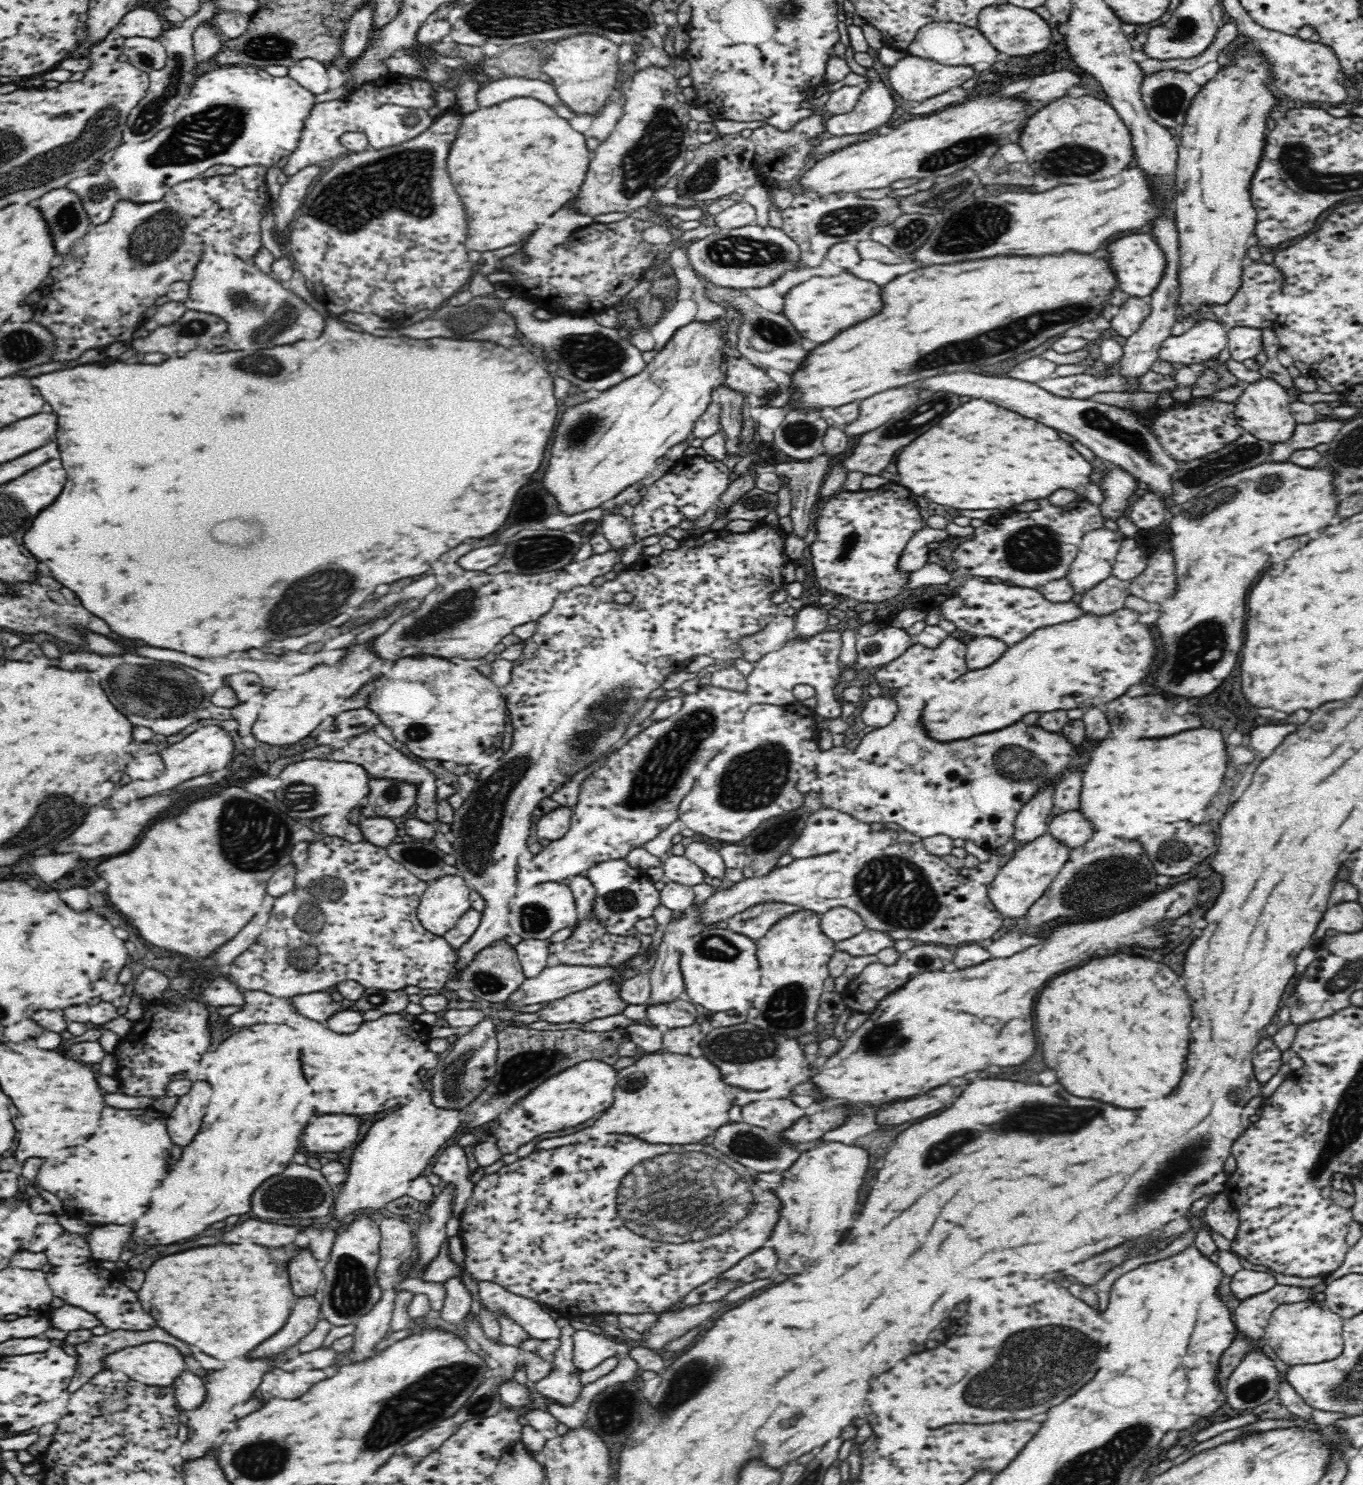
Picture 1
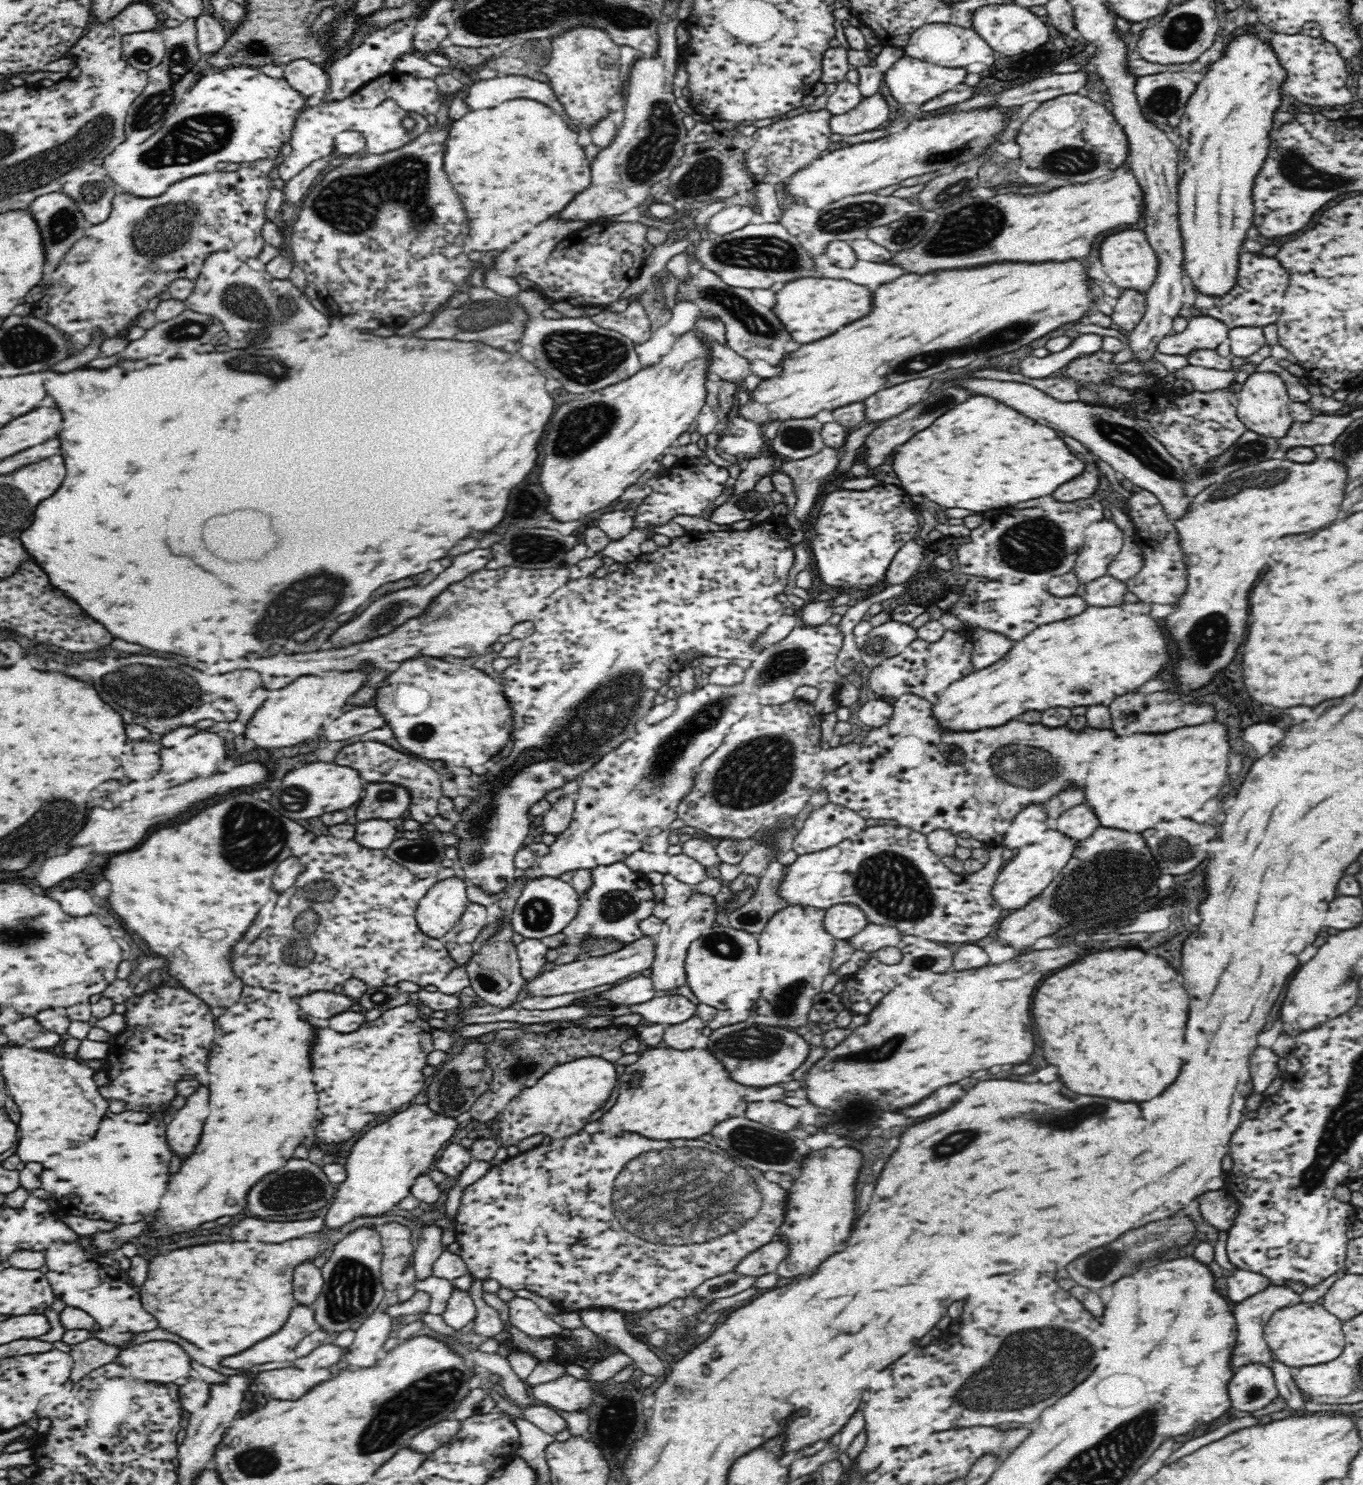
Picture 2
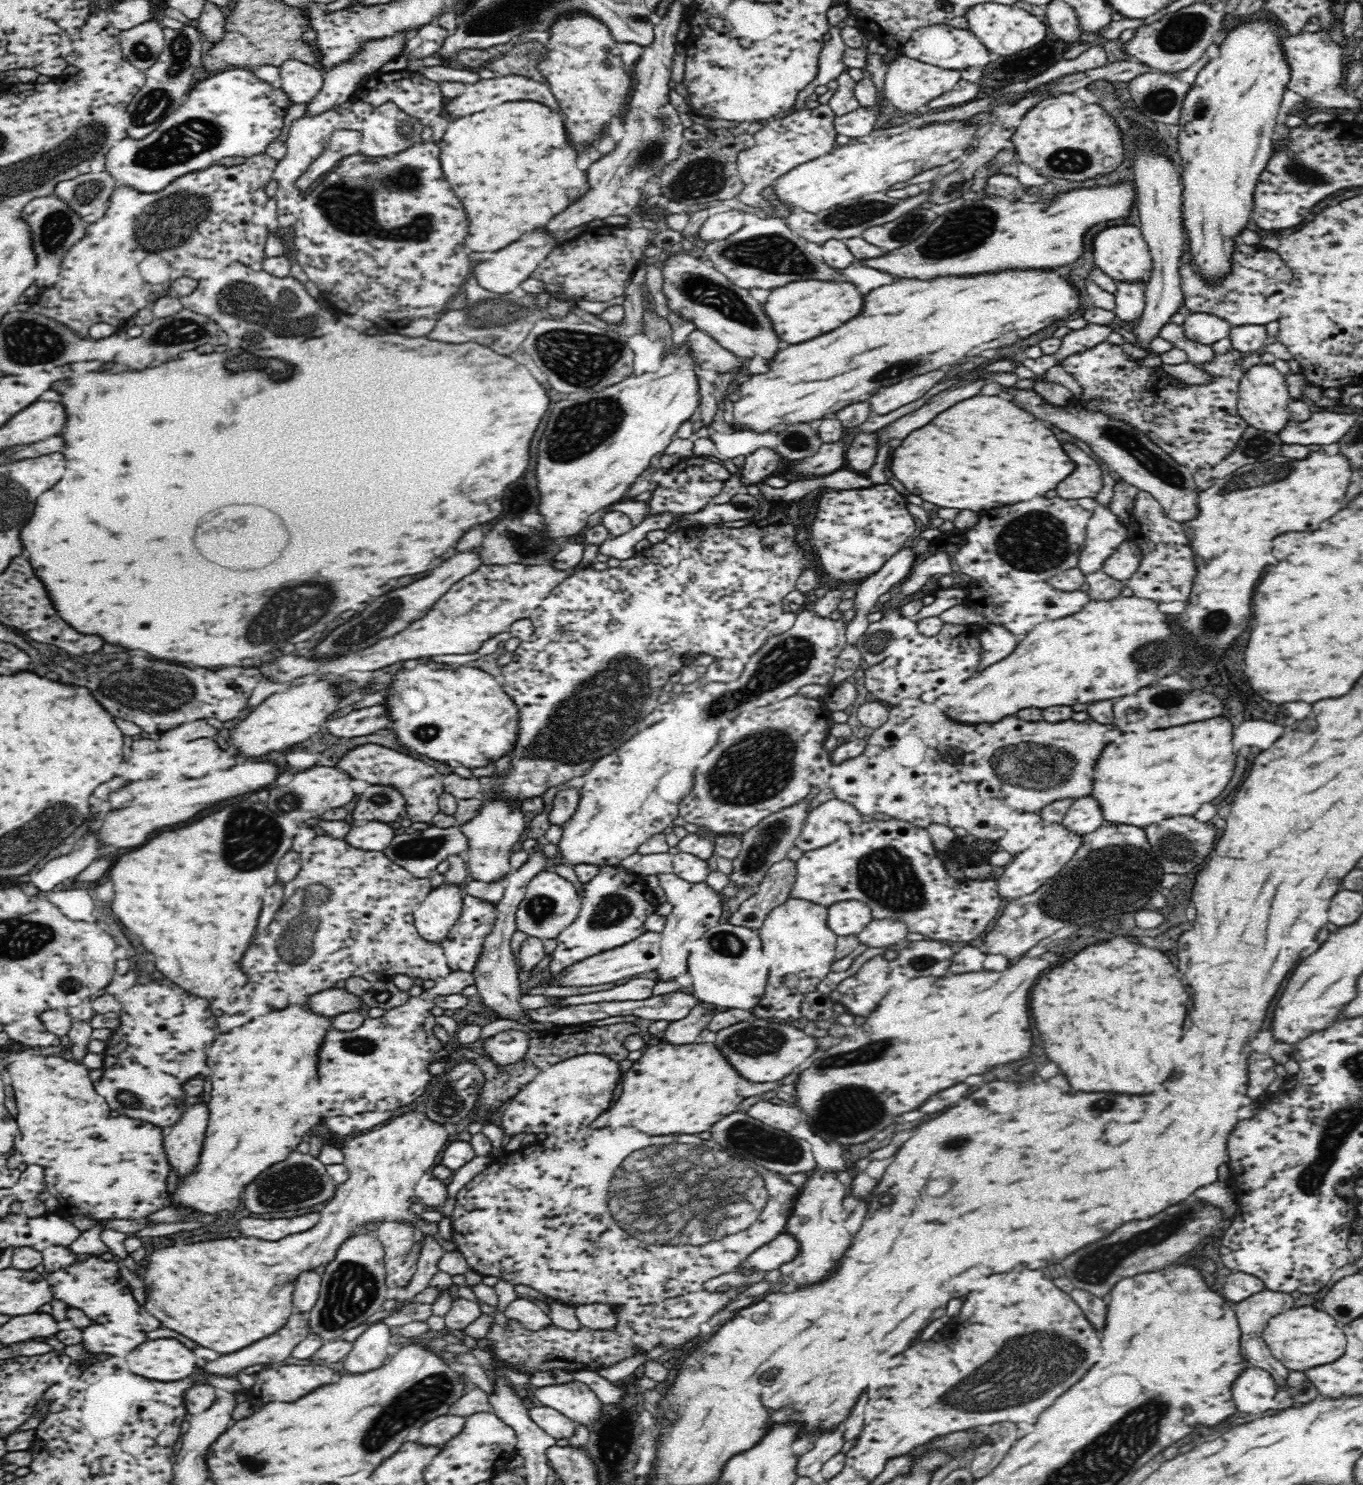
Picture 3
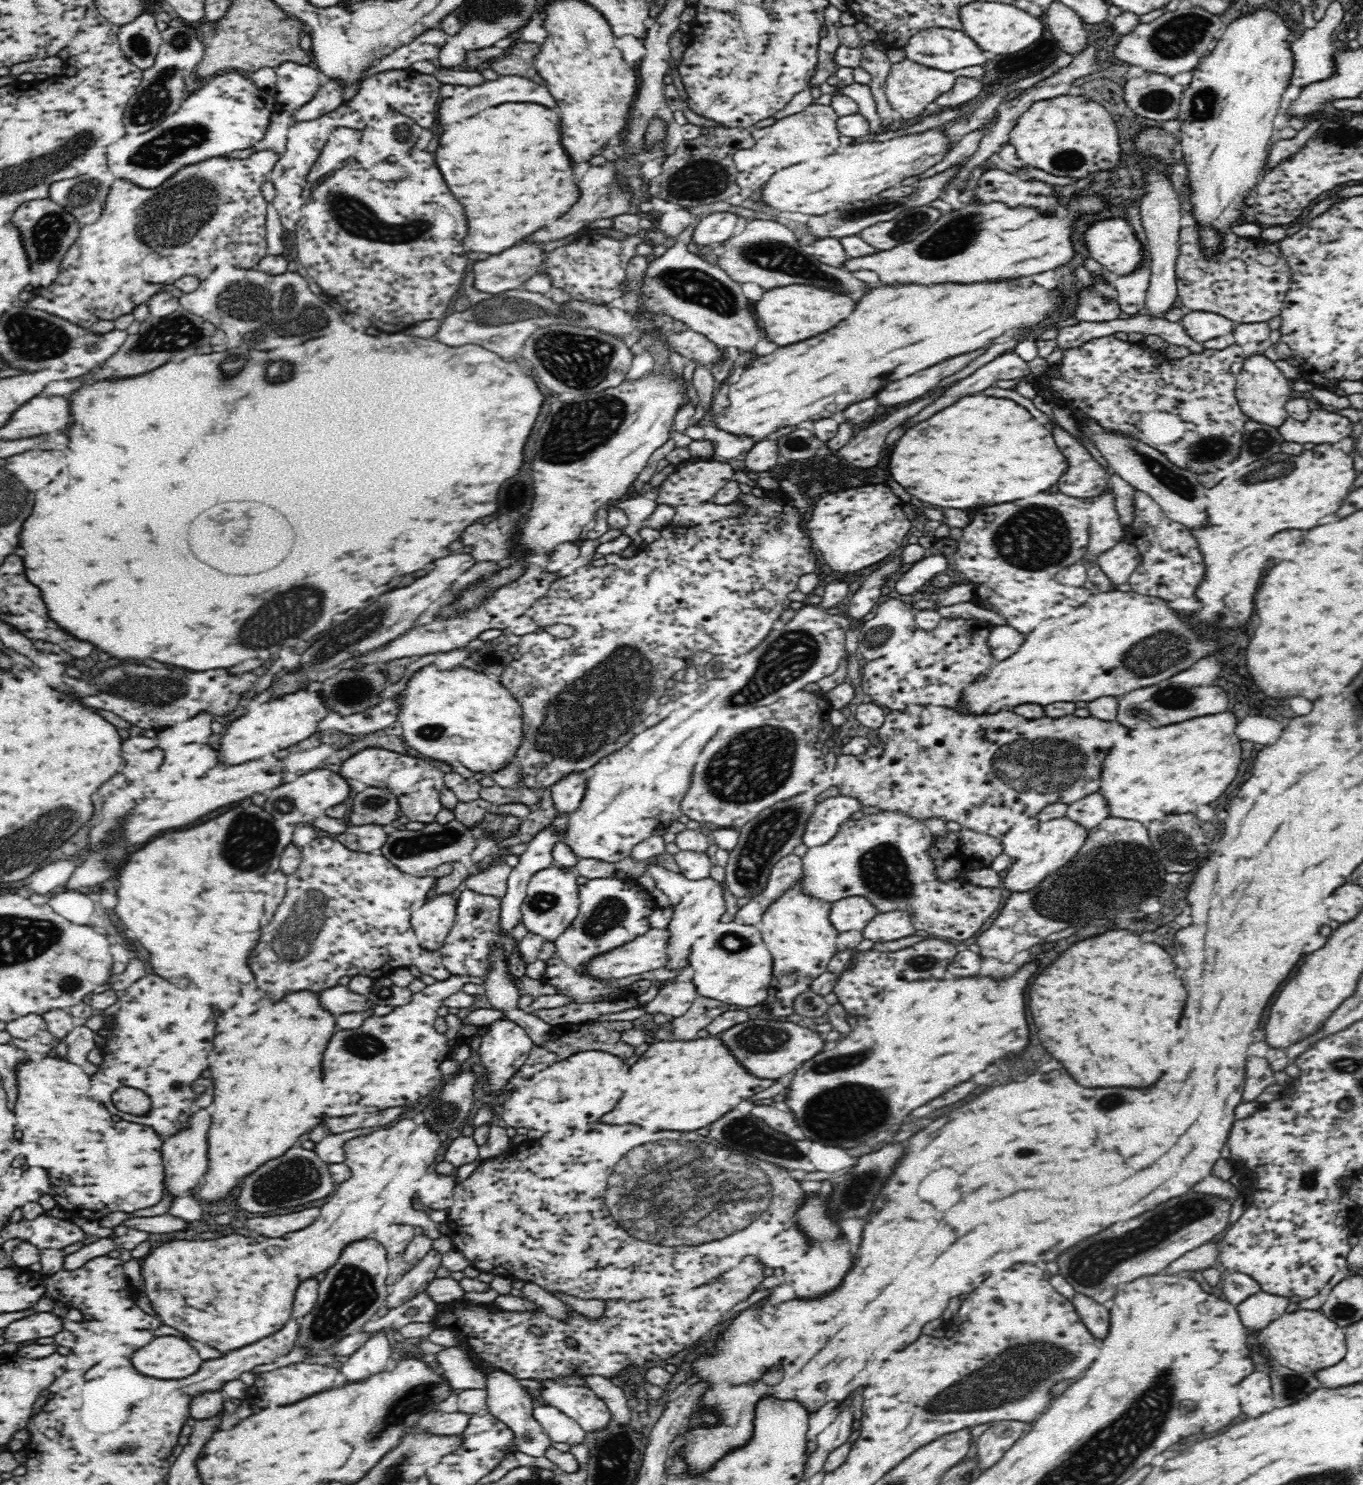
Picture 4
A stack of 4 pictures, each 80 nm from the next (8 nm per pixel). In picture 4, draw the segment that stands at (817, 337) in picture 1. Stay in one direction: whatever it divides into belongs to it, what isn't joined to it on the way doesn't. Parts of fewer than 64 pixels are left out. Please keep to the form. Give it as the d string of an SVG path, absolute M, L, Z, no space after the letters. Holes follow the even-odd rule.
M784 286L765 289L762 300L754 304L756 314L762 320L762 328L770 342L778 346L788 346L812 336L818 336L840 320L844 320L854 310L854 302L846 294L834 294L828 290L820 290L816 286Z

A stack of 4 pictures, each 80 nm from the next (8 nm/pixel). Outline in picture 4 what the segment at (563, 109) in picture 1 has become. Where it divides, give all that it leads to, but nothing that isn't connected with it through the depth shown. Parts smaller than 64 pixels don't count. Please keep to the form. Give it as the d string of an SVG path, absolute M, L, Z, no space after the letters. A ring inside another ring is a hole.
M504 76L502 80L484 82L480 86L469 87L464 94L442 98L438 104L436 121L446 130L446 126L452 126L454 122L462 122L464 118L470 118L484 108L498 106L498 104L504 104L504 102L534 102L534 104L542 104L542 106L548 106L548 108L556 106L554 98L550 96L550 92L544 86L536 86L532 80L522 78L522 76Z

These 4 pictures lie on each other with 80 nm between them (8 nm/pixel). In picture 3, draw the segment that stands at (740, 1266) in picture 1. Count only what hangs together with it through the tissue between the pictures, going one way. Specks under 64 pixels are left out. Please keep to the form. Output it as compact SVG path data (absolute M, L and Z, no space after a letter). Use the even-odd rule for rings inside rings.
M786 1231L753 1251L742 1265L751 1266L751 1269L756 1271L776 1270L786 1262L794 1260L794 1256L797 1255L796 1252L799 1253L799 1250L799 1242L793 1237L793 1234Z

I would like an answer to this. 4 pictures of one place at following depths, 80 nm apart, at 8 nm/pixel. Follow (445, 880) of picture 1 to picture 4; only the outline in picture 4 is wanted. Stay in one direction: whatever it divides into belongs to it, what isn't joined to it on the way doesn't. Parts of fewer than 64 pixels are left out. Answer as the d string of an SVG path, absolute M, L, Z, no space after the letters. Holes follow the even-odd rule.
M455 893L434 895L411 913L416 940L426 951L439 951L456 916Z

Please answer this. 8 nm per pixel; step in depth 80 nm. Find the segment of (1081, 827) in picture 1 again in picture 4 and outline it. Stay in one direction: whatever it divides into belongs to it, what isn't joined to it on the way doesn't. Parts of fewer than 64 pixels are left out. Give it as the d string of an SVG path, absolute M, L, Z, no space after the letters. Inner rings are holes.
M1095 792L1069 804L1067 815L1074 822L1090 830L1098 826L1104 818L1108 818L1110 812L1108 812L1108 804L1106 804L1104 796Z

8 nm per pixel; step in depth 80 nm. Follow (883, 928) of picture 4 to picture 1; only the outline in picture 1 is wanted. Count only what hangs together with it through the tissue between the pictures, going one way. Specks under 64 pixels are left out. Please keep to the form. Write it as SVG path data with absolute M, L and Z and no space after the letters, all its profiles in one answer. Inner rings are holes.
M865 928L856 936L835 943L835 950L848 951L848 954L854 956L868 956L878 954L884 948L892 948L895 942L887 932Z

